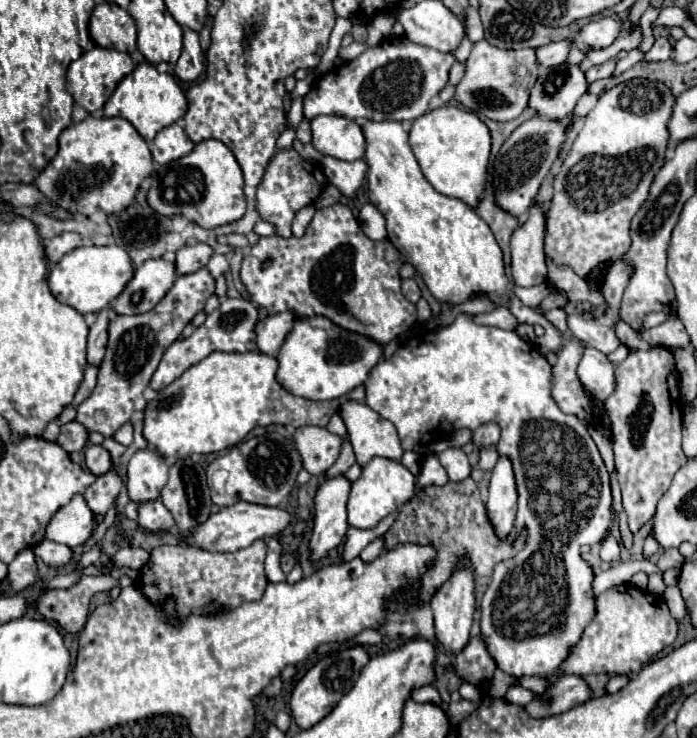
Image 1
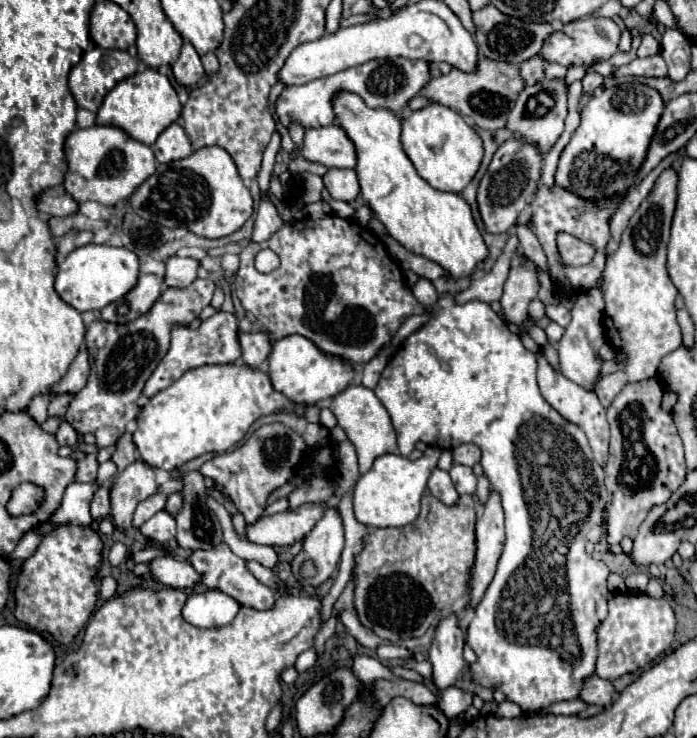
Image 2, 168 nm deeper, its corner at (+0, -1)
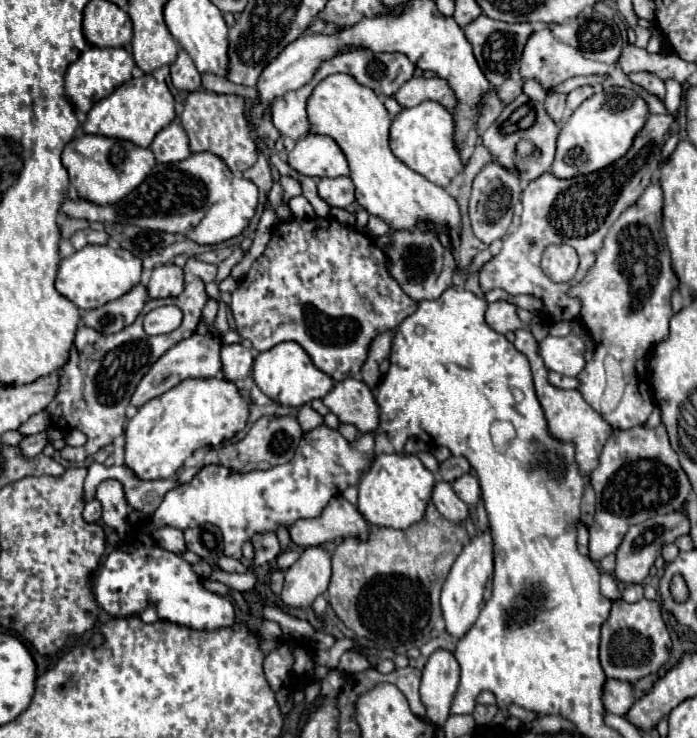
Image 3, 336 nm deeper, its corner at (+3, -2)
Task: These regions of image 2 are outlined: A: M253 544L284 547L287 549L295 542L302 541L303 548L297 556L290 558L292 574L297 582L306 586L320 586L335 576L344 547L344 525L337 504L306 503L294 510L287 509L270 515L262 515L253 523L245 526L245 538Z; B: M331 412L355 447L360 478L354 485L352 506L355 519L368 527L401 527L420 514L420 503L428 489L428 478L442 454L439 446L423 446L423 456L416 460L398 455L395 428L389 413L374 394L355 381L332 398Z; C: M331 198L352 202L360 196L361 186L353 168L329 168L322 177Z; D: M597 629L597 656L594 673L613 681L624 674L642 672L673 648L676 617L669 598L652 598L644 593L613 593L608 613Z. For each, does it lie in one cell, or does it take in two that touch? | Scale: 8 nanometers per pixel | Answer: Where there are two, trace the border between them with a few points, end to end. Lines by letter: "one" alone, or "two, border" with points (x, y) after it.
A: two, border (325, 505), (322, 516), (304, 536), (303, 541)
B: two, border (397, 453), (383, 453), (379, 455), (370, 467), (360, 475)
C: one
D: one

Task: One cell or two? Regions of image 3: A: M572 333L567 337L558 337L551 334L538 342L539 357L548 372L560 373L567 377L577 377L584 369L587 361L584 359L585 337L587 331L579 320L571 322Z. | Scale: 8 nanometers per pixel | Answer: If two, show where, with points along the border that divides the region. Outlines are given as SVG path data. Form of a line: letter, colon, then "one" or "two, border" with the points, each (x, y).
A: one

